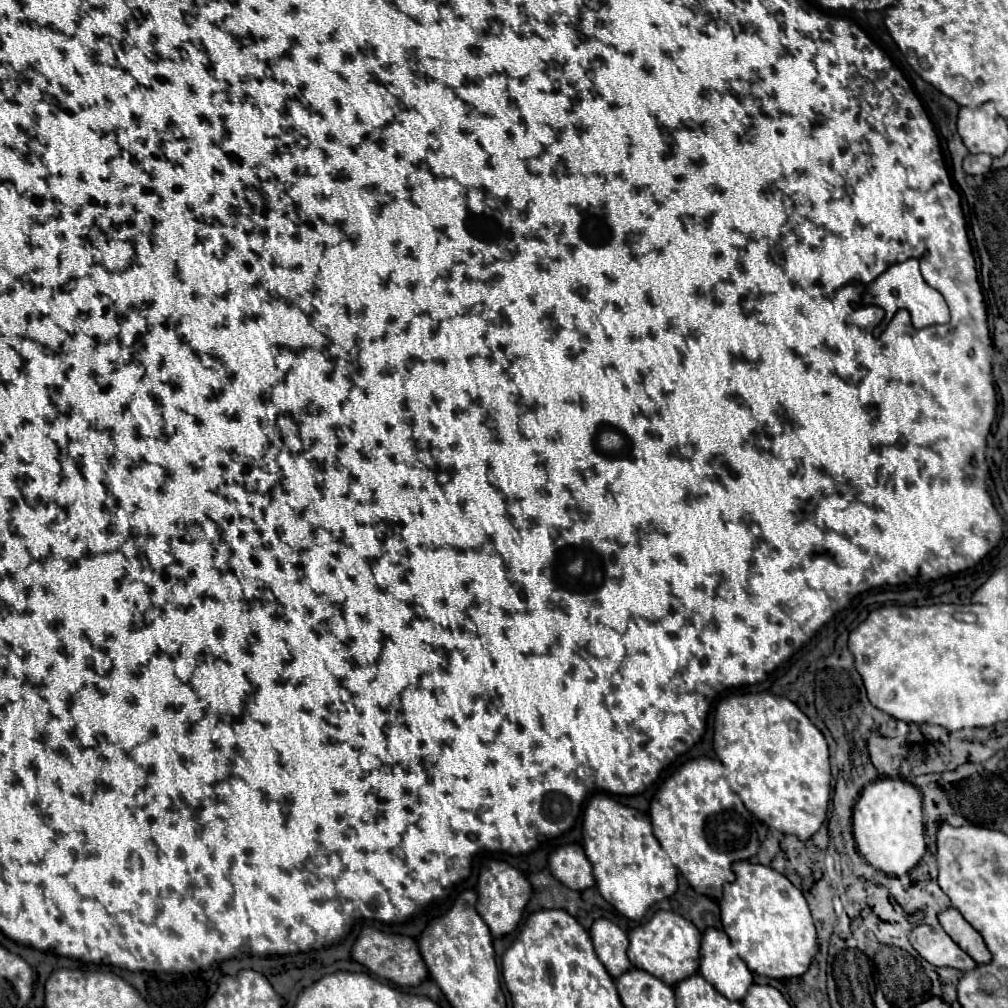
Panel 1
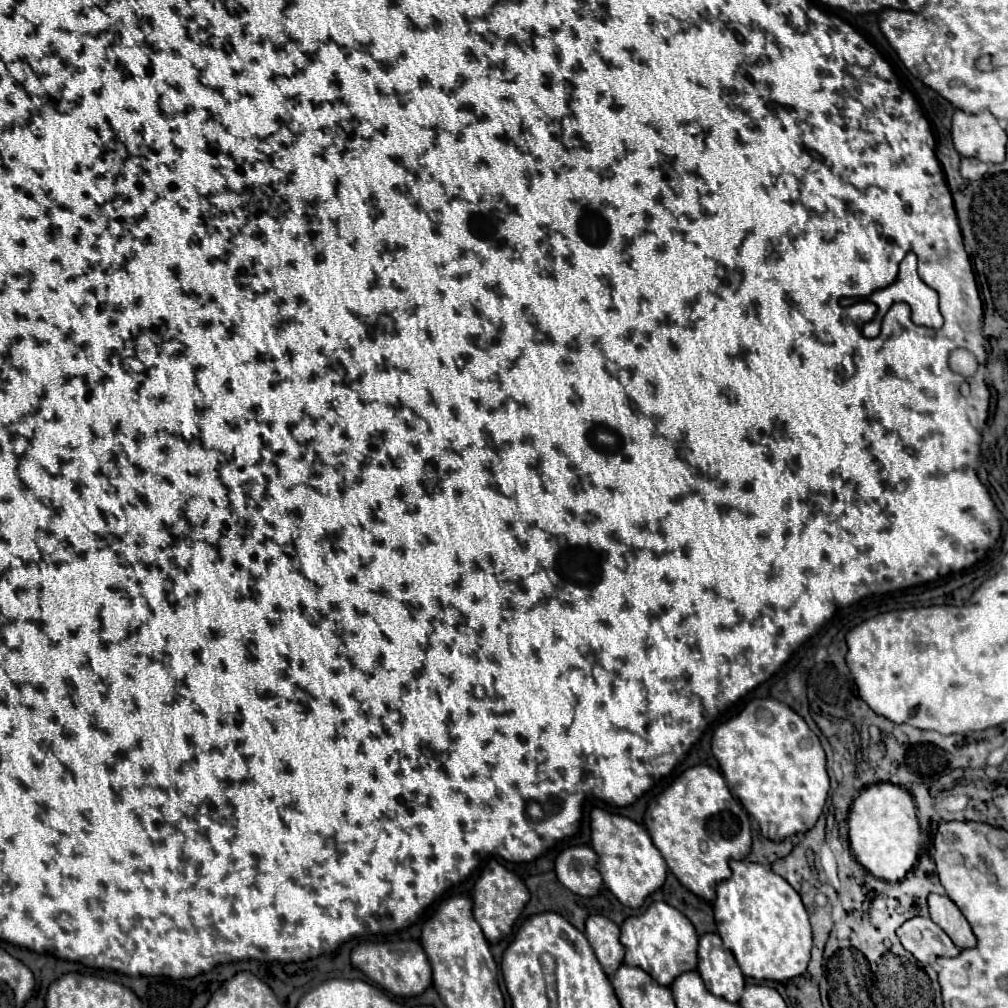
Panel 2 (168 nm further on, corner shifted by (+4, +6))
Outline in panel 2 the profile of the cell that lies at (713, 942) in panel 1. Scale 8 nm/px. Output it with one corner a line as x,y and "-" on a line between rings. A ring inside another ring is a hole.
718,934
700,936
698,942
698,972
706,988
728,1002
738,1002
744,990
744,974
730,950
722,946

